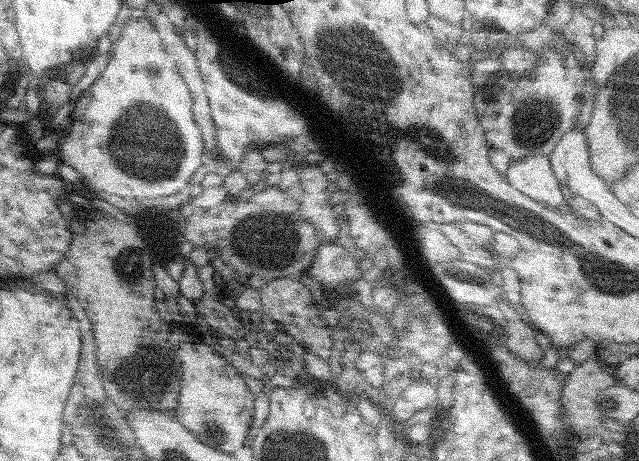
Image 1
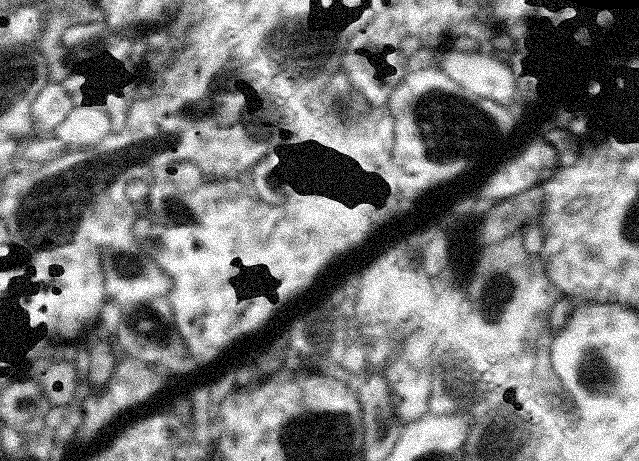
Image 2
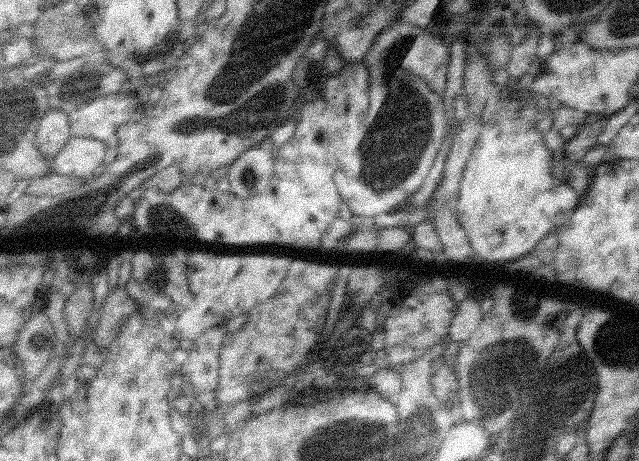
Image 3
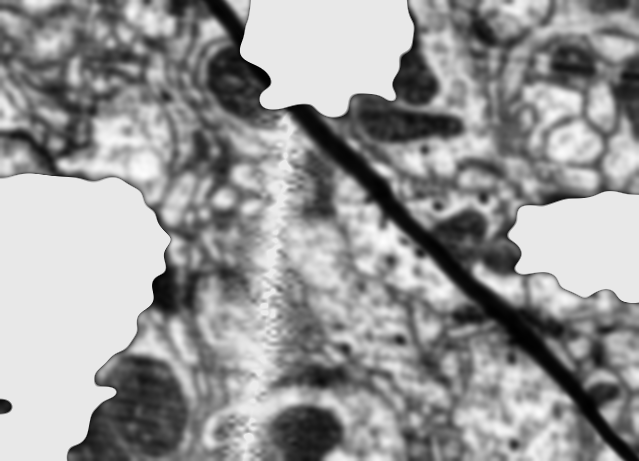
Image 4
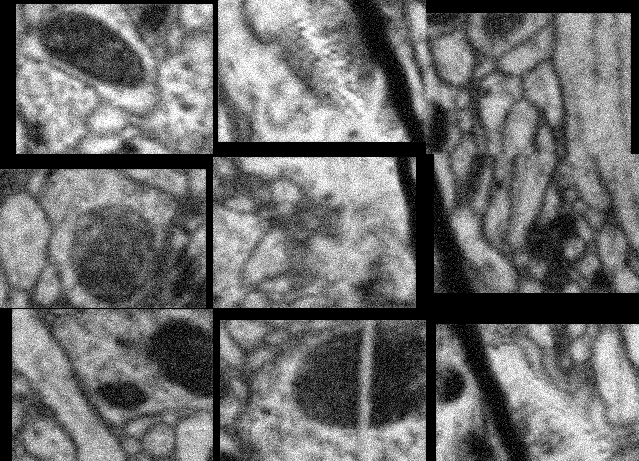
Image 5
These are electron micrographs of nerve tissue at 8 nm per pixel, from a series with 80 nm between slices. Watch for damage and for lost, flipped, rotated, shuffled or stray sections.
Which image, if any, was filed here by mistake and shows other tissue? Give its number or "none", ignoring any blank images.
5

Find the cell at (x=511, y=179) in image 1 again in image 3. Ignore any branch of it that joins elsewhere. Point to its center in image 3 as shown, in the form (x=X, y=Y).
(x=79, y=158)

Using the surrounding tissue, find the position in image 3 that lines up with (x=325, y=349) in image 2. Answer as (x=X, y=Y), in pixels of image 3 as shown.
(x=359, y=374)

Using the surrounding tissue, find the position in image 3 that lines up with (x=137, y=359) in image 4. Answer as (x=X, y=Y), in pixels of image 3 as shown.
(x=507, y=342)

